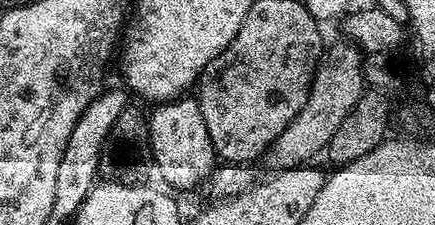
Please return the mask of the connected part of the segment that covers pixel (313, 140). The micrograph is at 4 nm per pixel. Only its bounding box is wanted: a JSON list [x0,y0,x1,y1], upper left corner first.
[264,39,367,170]

